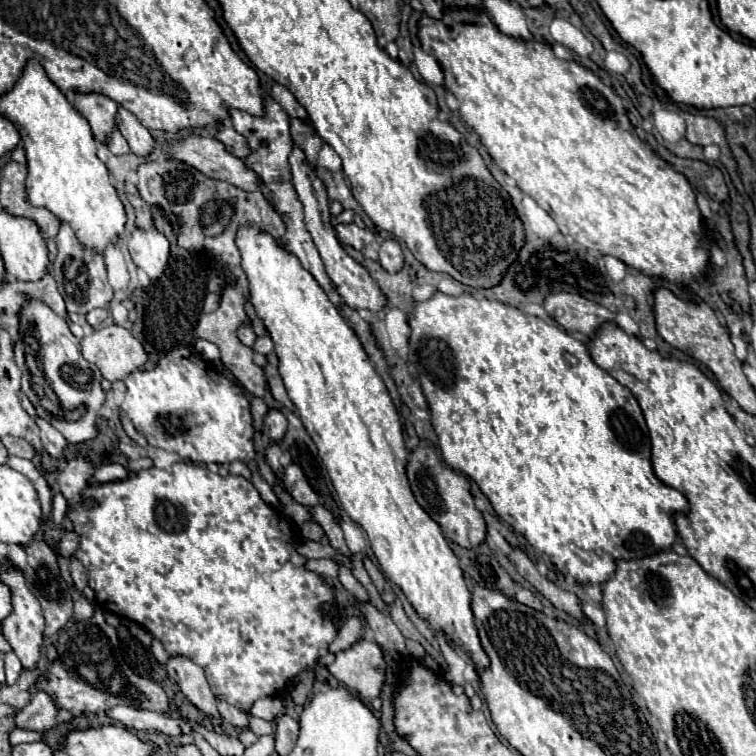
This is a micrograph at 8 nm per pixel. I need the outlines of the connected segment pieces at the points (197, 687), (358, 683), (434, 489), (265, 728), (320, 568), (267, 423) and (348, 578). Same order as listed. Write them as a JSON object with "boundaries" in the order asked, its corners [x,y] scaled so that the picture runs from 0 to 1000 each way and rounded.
{"boundaries":[[[[226,869],[218,880],[224,896],[237,906],[239,917],[274,948],[279,948],[279,956],[290,962],[295,956],[290,940],[287,940],[287,925],[276,911],[276,903],[271,898],[271,890],[263,880],[245,869]]],[[[475,845],[464,858],[446,864],[443,874],[433,882],[446,901],[472,917],[483,930],[501,922],[509,906],[512,874],[496,848]]],[[[557,589],[552,594],[546,594],[541,599],[541,610],[538,610],[538,631],[546,647],[546,655],[552,660],[552,665],[567,679],[567,684],[581,692],[583,702],[589,705],[591,713],[602,716],[604,721],[615,724],[615,726],[626,726],[634,718],[642,716],[644,708],[644,697],[642,697],[642,687],[636,681],[636,676],[628,671],[628,660],[623,655],[623,642],[620,636],[602,626],[594,618],[586,618],[589,612],[581,607],[581,602],[575,599],[575,594],[570,589]]],[[[329,946],[329,964],[337,970],[337,972],[358,972],[361,970],[361,959],[348,954],[348,951],[340,951],[340,948],[332,948]]],[[[411,739],[411,742],[406,742],[406,753],[419,755],[419,758],[425,758],[430,763],[446,763],[448,745],[440,742],[440,739]]],[[[356,541],[348,557],[348,567],[358,583],[369,583],[380,570],[380,554],[369,541]]],[[[451,747],[451,758],[448,758],[448,769],[454,771],[454,776],[478,798],[488,798],[488,784],[485,779],[467,763],[467,758],[462,758],[462,753],[456,753],[456,747]]]]}

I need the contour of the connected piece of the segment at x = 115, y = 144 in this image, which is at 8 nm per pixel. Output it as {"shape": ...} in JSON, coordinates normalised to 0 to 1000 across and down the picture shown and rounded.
{"shape":[[[149,173],[142,194],[144,194],[144,200],[147,200],[149,205],[165,205],[165,202],[171,202],[171,192],[168,192],[165,181],[163,181],[157,173]]]}

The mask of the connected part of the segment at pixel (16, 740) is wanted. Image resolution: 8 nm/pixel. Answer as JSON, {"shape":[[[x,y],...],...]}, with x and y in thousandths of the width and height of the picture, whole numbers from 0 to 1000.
{"shape":[[[20,964],[15,970],[15,985],[25,985],[25,983],[44,983],[57,978],[54,967],[36,967],[36,964]]]}

